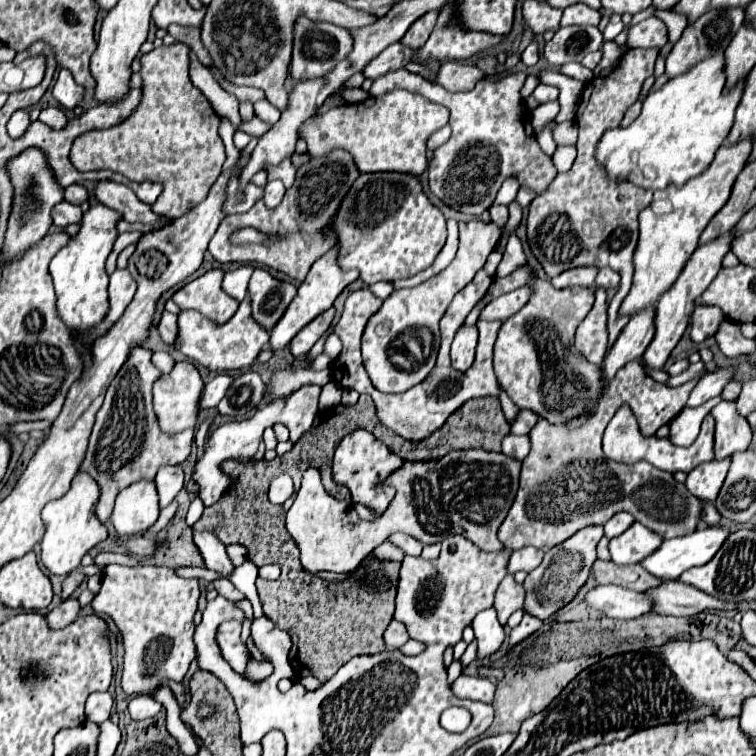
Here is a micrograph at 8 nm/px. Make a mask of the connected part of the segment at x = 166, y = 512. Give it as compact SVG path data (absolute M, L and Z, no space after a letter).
M174 500L169 506L160 511L158 520L149 528L149 532L158 533L173 518L177 510L177 501Z

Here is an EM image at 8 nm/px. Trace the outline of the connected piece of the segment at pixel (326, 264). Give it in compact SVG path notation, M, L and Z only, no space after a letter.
M332 248L332 250L328 250L322 258L318 258L318 260L312 264L312 268L310 268L306 280L298 286L298 294L296 294L296 298L292 300L292 304L288 306L286 314L284 314L284 316L280 318L280 322L272 328L272 332L270 332L270 346L272 346L272 350L278 350L278 348L288 346L290 340L292 340L308 322L312 322L318 314L322 314L324 310L328 310L328 308L332 306L332 302L336 300L336 296L338 296L348 284L352 284L356 278L358 278L358 270L342 270L342 268L338 266L338 248Z

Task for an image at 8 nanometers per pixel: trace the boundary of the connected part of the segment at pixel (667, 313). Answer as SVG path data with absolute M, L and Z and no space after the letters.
M734 230L726 232L724 238L714 238L714 242L708 242L706 246L698 246L696 252L690 256L688 264L684 266L682 274L678 276L678 280L674 282L674 286L662 294L662 298L658 300L658 306L656 306L656 336L642 356L646 366L650 366L650 368L662 368L664 366L672 348L678 344L678 340L682 338L682 334L688 326L690 314L694 310L694 300L698 298L698 294L702 294L710 286L712 278L720 272L722 258L728 254L732 238L734 238Z

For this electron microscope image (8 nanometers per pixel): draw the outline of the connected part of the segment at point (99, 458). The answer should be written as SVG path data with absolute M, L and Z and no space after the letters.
M134 348L128 362L116 374L114 382L110 384L110 388L106 392L106 400L96 414L96 424L94 424L94 430L92 430L92 436L90 436L90 442L88 442L86 456L84 456L82 466L80 466L80 472L88 472L100 486L100 498L98 498L98 504L96 504L94 512L96 512L96 518L110 528L110 538L112 538L110 512L112 512L112 506L114 506L114 494L118 494L118 490L122 490L122 488L126 488L132 482L138 482L142 478L154 480L158 468L164 466L164 464L182 464L188 458L190 448L192 448L194 430L186 430L182 434L166 434L158 426L158 418L156 418L154 408L152 408L152 388L154 388L154 382L162 374L150 362L150 356L152 356L152 352L148 348Z

